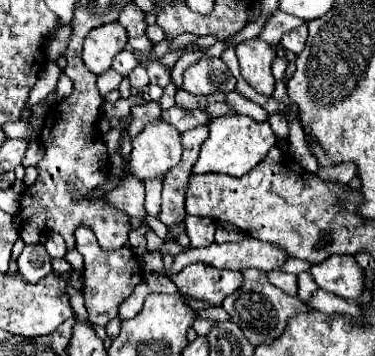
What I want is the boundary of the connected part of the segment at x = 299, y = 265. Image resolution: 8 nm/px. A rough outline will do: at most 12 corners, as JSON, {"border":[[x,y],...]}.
{"border":[[289,257],[282,271],[298,275],[308,271],[307,261]]}

